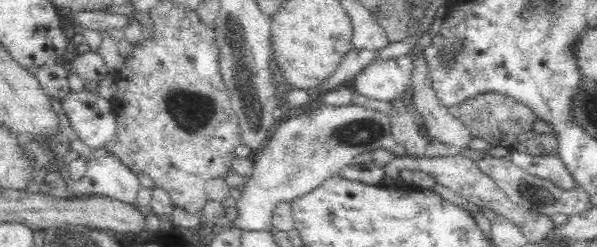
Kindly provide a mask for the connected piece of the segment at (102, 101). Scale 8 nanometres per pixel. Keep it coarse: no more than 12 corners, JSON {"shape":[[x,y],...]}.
{"shape":[[88,90],[62,102],[89,149],[118,125],[111,101]]}

